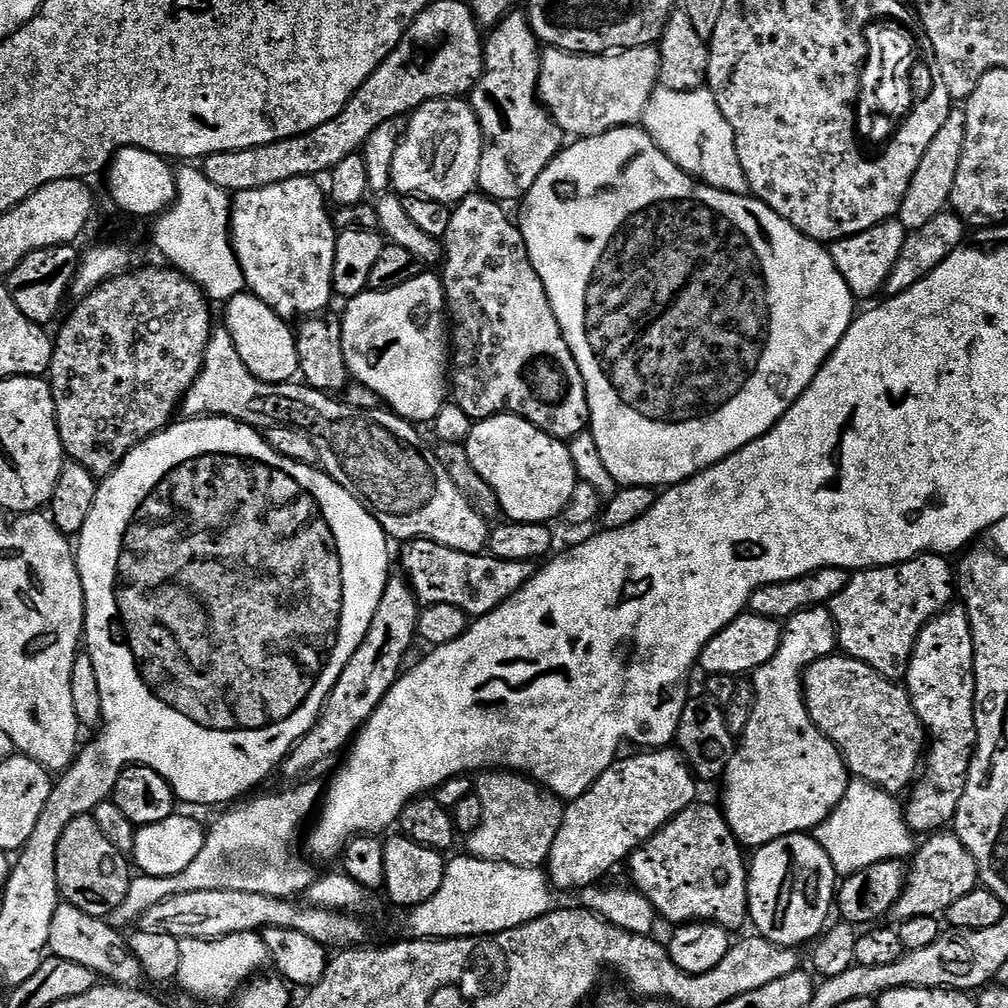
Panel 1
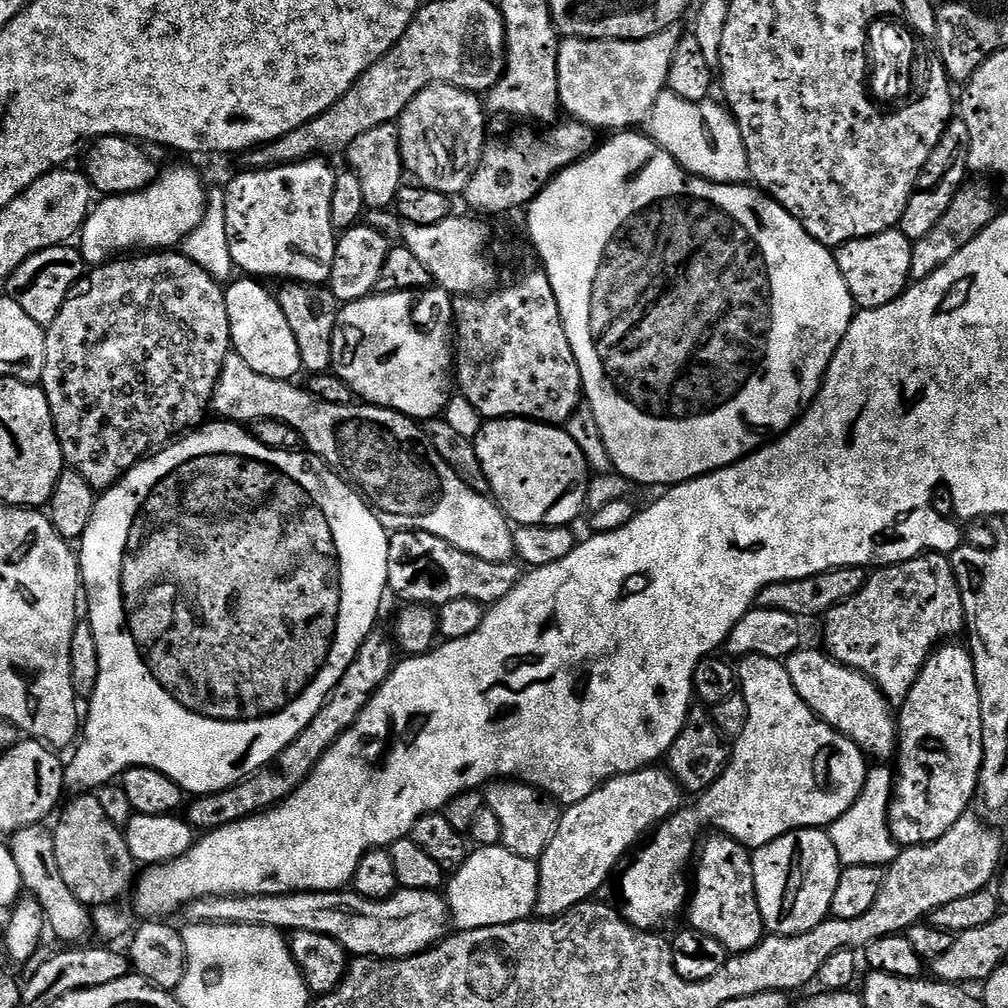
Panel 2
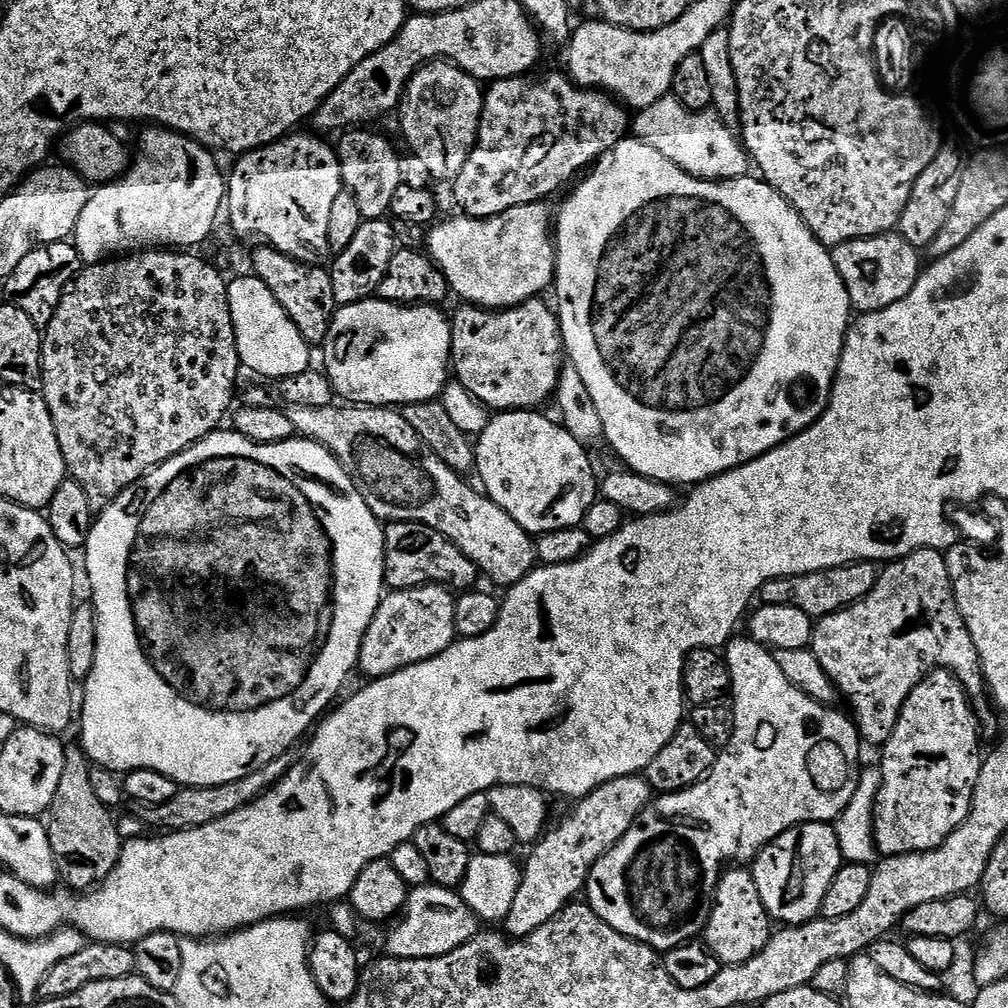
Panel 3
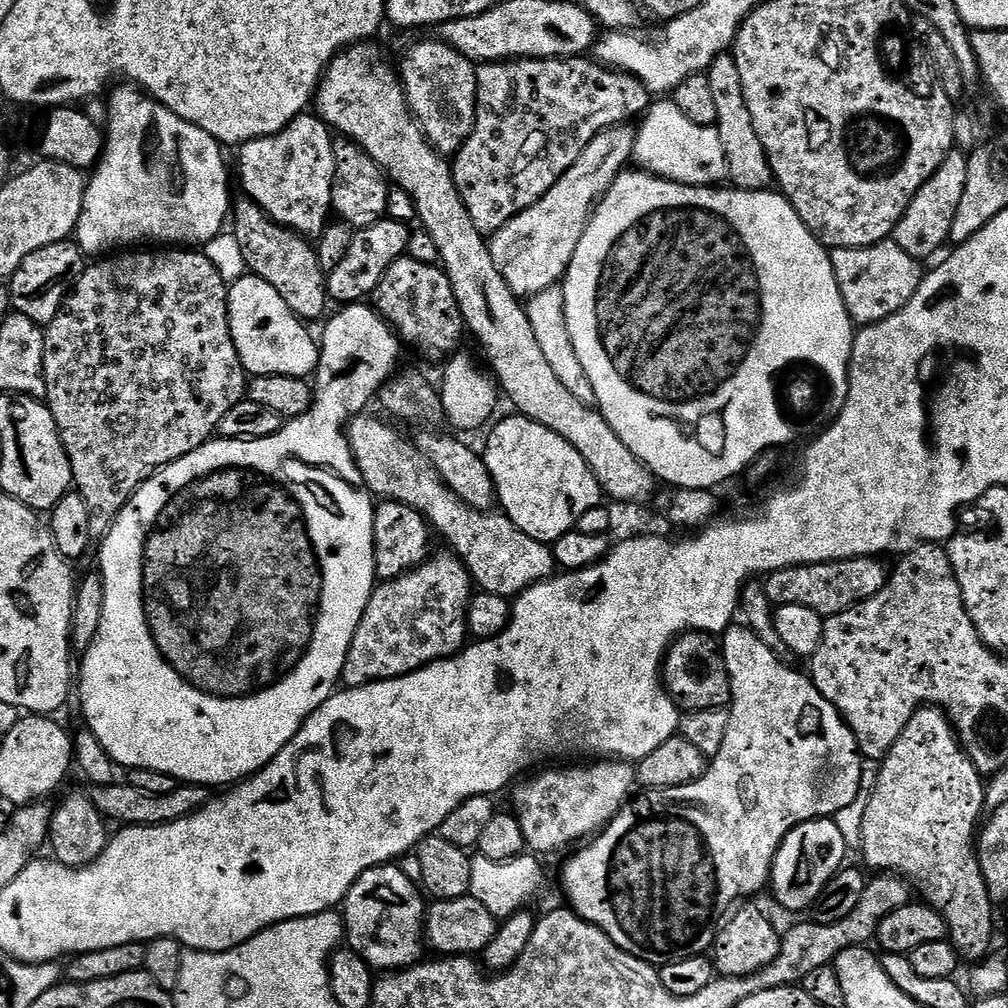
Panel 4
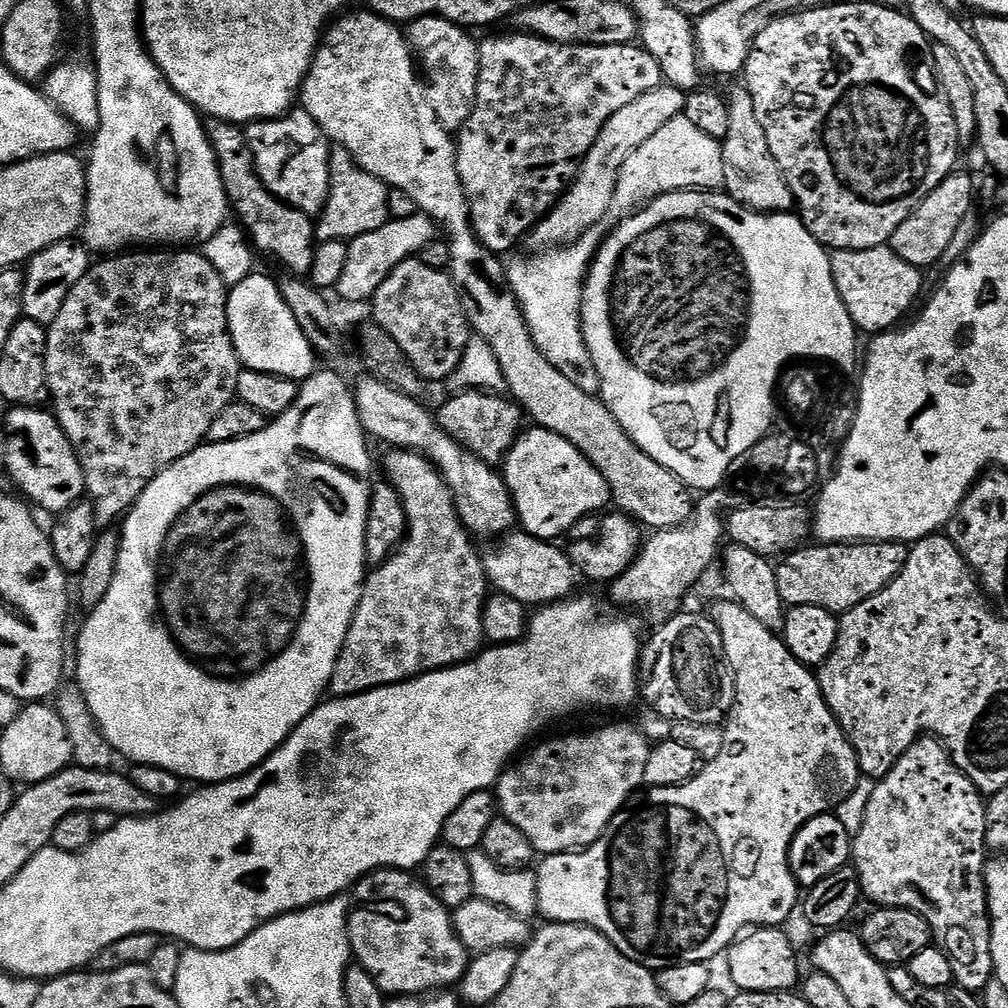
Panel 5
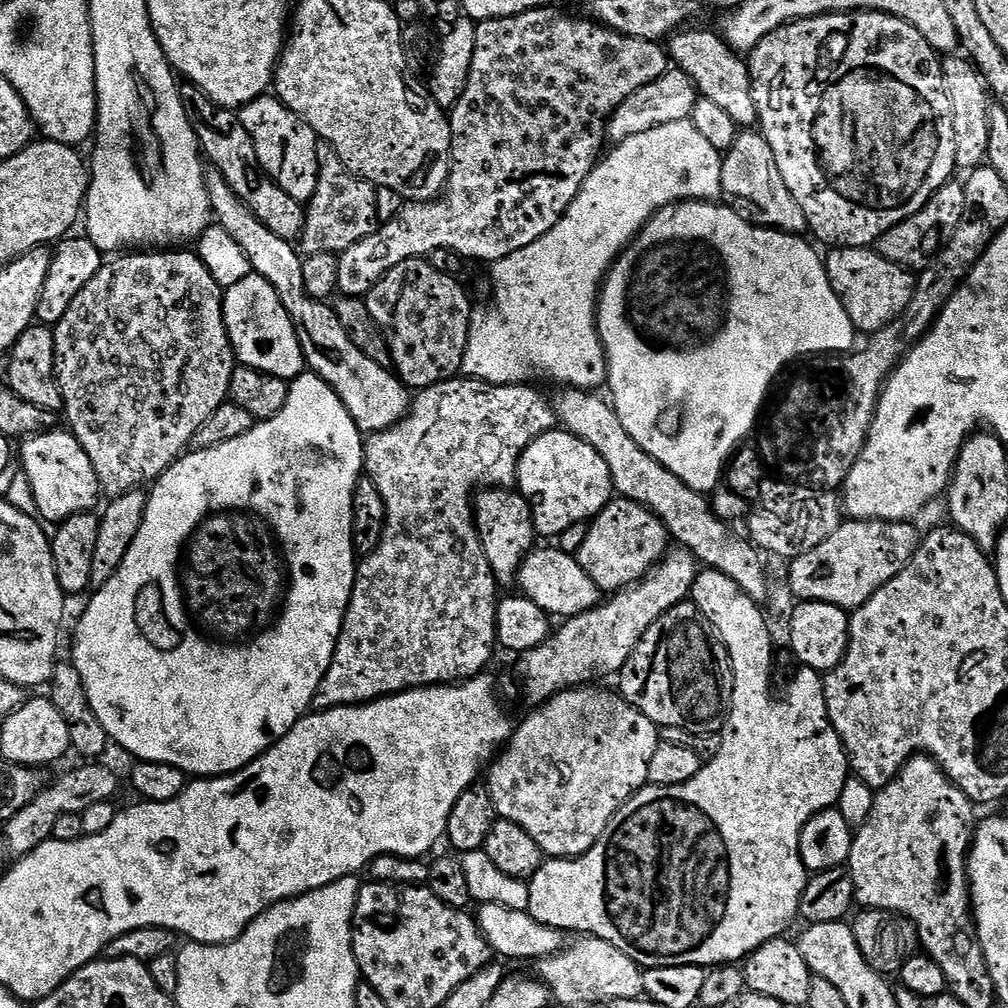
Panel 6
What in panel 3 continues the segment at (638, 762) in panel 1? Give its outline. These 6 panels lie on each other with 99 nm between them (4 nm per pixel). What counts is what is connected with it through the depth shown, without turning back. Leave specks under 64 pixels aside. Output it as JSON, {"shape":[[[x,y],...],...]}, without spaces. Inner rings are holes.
{"shape":[[[643,775],[623,776],[617,780],[606,782],[598,786],[589,796],[583,797],[580,804],[556,829],[545,831],[543,837],[536,841],[532,852],[528,856],[528,861],[523,861],[522,875],[518,894],[514,898],[514,906],[510,908],[510,914],[502,921],[502,928],[509,937],[519,938],[534,934],[546,922],[550,922],[555,916],[559,916],[569,904],[577,899],[576,896],[585,891],[588,876],[592,872],[593,866],[616,845],[617,842],[630,830],[630,826],[635,824],[641,812],[652,803],[654,793],[652,787],[648,785]]]}

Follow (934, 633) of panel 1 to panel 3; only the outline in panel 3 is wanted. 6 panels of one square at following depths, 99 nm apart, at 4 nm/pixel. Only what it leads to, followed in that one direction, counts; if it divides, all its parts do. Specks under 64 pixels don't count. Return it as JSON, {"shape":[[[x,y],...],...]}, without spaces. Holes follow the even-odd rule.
{"shape":[[[933,670],[928,673],[925,679],[921,680],[918,686],[914,686],[910,698],[906,698],[906,702],[902,706],[900,717],[894,726],[894,734],[890,734],[888,741],[882,745],[884,761],[879,761],[878,764],[882,783],[880,785],[880,793],[876,799],[876,847],[884,856],[901,856],[907,852],[929,852],[938,846],[942,846],[946,842],[946,838],[950,838],[950,834],[954,834],[954,830],[958,830],[963,826],[972,809],[974,786],[978,782],[978,774],[980,773],[982,763],[980,732],[982,733],[982,725],[976,715],[976,709],[970,703],[968,693],[965,692],[964,687],[960,685],[960,681],[957,680],[954,672]]]}

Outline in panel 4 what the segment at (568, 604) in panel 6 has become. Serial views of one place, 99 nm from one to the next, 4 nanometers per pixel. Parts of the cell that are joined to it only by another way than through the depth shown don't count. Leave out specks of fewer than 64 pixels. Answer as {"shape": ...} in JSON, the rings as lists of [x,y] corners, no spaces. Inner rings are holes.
{"shape":[[[368,415],[355,417],[346,429],[363,487],[373,497],[397,500],[422,513],[429,525],[448,539],[447,547],[464,561],[473,581],[483,591],[515,598],[557,571],[556,558],[545,541],[530,538],[530,534],[514,526],[514,522],[499,511],[472,508],[440,477],[426,454],[422,454],[411,439],[407,440],[398,429]]]}

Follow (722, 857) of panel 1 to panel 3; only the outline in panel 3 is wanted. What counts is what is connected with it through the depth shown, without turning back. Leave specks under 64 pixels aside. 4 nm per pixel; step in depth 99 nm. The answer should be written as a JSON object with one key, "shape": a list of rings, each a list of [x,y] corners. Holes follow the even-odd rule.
{"shape":[[[744,866],[729,867],[716,888],[712,913],[702,933],[703,943],[720,959],[721,965],[741,964],[750,962],[768,945],[773,931],[774,921],[758,894],[751,871]]]}

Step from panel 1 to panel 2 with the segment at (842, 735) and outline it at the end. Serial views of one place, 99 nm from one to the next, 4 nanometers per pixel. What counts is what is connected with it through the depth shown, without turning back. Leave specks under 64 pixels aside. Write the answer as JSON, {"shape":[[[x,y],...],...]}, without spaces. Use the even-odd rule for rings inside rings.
{"shape":[[[823,650],[791,652],[783,665],[802,702],[810,706],[819,720],[853,740],[864,751],[865,757],[876,762],[888,762],[888,759],[891,761],[897,755],[898,720],[893,705],[889,704],[888,699],[880,693],[879,686],[869,676],[863,676],[845,664],[838,663]]]}

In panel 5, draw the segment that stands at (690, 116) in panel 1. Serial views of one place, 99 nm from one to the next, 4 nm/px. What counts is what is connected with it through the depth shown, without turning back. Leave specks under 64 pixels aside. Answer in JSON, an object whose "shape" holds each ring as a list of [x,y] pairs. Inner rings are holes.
{"shape":[[[683,114],[666,122],[658,134],[646,138],[616,175],[616,189],[608,204],[609,217],[619,222],[631,216],[649,200],[664,196],[667,192],[685,190],[720,190],[724,186],[724,163],[722,162],[721,141],[702,134]]]}

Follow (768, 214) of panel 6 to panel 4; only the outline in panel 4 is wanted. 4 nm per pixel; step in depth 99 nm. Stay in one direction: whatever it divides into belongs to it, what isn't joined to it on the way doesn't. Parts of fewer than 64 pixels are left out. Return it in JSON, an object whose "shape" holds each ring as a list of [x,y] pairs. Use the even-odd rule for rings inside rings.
{"shape":[[[725,54],[716,57],[714,63],[708,67],[706,75],[718,105],[718,122],[715,130],[722,138],[722,150],[726,150],[731,183],[745,192],[771,189],[774,177],[768,161],[768,152],[762,146],[762,138],[758,138],[758,130],[754,130],[754,118],[750,118],[750,106],[746,106],[746,94],[742,90],[742,78],[738,75],[735,55]]]}

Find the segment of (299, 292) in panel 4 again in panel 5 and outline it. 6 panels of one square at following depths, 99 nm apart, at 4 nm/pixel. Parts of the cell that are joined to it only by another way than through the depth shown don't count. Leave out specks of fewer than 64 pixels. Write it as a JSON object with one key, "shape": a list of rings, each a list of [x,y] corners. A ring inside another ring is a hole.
{"shape":[[[209,119],[206,124],[206,131],[208,140],[212,143],[216,161],[220,167],[220,177],[230,201],[231,211],[234,213],[235,219],[242,225],[253,249],[257,253],[265,252],[266,255],[273,256],[288,271],[285,273],[291,274],[296,278],[307,277],[310,266],[314,262],[314,245],[317,243],[316,225],[313,217],[306,215],[306,213],[294,206],[290,206],[285,200],[277,198],[261,182],[260,175],[256,173],[256,163],[248,145],[248,137],[241,125],[227,124],[225,120]]]}

